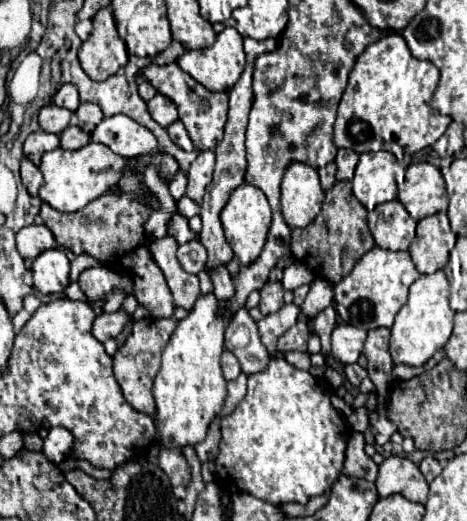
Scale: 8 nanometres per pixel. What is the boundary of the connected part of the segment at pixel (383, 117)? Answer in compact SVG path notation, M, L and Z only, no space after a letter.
M387 34L377 42L369 44L365 52L357 58L355 68L349 74L347 90L343 92L343 98L339 102L337 120L335 120L335 146L351 148L357 154L387 150L393 152L397 160L403 159L404 154L413 154L431 146L445 134L451 122L451 118L431 108L431 98L437 88L437 82L439 82L437 66L431 62L417 60L409 52L409 46L405 46L405 38L401 34Z

